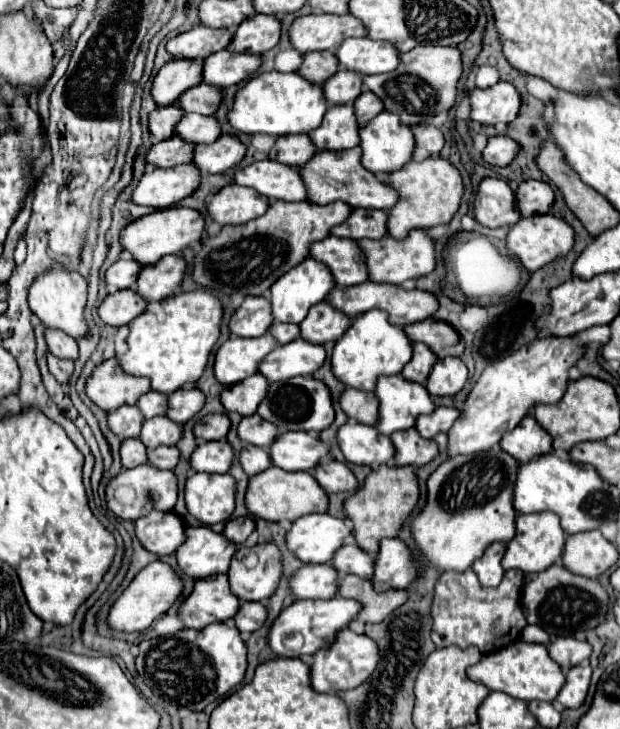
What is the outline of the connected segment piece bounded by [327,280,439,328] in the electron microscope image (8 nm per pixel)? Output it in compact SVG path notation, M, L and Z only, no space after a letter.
M371 280L363 282L363 284L357 284L357 286L337 286L329 298L327 298L335 308L339 308L343 314L355 318L357 314L363 314L363 312L369 312L373 308L379 308L379 310L385 310L389 314L389 322L395 324L395 326L409 326L413 322L421 322L421 320L427 320L431 318L437 308L439 308L439 302L437 302L437 296L435 294L429 294L429 292L423 292L423 290L403 290L401 286L389 286L389 284L375 284Z

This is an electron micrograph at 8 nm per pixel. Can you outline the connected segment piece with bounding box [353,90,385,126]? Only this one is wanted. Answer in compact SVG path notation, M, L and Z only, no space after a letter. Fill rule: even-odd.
M365 90L357 100L355 100L355 114L359 120L359 126L365 126L369 120L373 120L379 112L383 112L383 102L369 90Z

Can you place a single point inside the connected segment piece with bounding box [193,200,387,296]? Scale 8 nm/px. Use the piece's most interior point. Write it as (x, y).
(248, 258)

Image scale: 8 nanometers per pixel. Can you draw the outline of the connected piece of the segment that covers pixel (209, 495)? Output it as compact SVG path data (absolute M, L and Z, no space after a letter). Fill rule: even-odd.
M195 472L185 484L187 510L203 524L227 522L235 510L235 488L231 474Z

